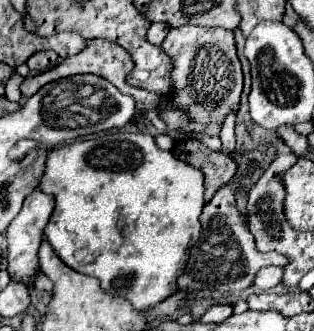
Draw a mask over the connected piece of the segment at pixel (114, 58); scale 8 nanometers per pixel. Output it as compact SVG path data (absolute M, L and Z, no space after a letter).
M92 39L88 41L88 49L84 49L84 53L64 59L50 71L44 71L34 77L26 77L20 85L22 99L32 97L40 87L44 87L50 81L58 81L58 79L78 75L78 73L100 75L108 79L112 85L116 85L122 93L122 61L124 61L124 55L118 43L104 41L104 39Z

